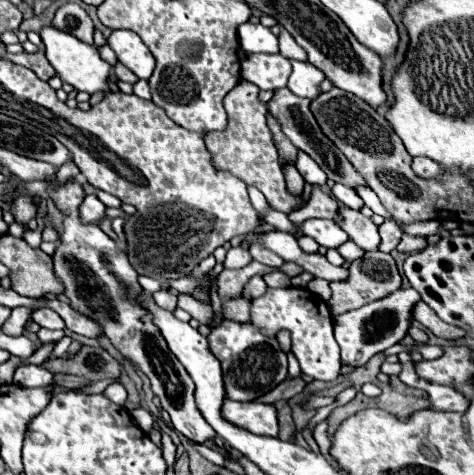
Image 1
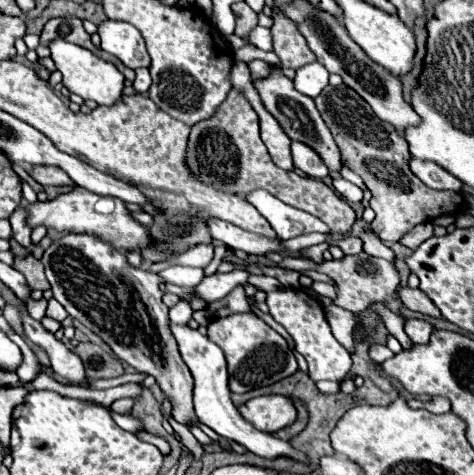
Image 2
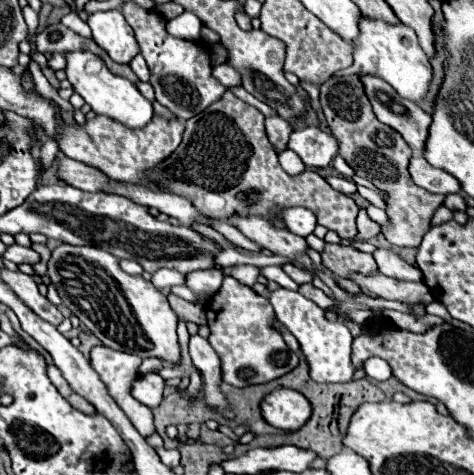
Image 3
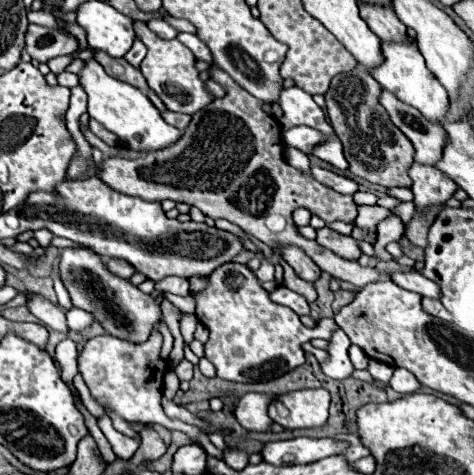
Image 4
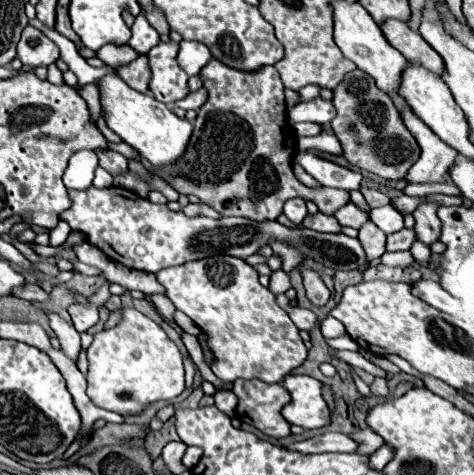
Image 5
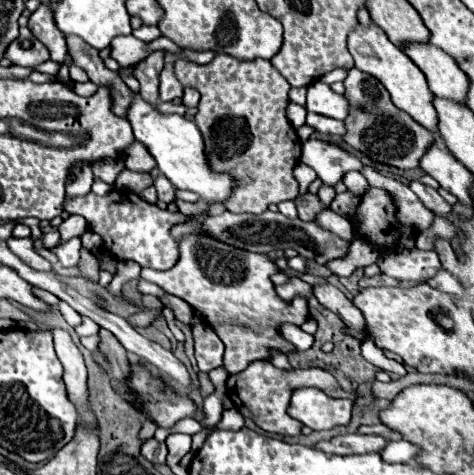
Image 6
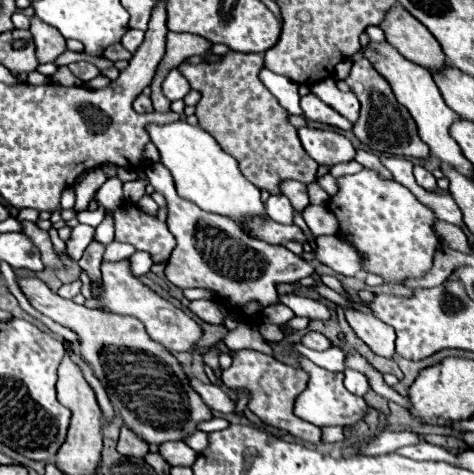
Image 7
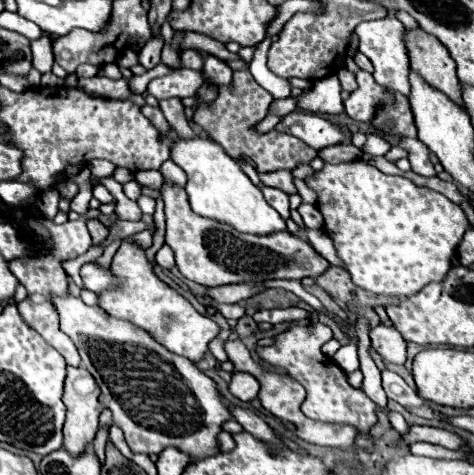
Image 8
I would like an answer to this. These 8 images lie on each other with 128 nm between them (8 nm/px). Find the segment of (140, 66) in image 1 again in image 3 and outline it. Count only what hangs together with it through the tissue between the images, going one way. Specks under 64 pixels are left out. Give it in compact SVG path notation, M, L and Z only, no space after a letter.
M120 10L94 12L88 18L88 26L92 28L96 44L104 48L114 62L130 64L130 60L140 52L134 30Z

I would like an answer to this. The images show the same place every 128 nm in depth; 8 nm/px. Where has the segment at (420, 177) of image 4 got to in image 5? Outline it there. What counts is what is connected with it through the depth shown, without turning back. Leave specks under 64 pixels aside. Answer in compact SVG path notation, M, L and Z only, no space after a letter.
M420 202L420 206L414 210L414 232L424 244L432 244L440 236L440 220L436 216L438 204L436 202Z

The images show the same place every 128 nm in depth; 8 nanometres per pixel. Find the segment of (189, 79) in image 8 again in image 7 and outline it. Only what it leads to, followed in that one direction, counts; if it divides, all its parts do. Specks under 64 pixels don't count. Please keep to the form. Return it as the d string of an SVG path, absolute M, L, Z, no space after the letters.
M174 68L166 78L164 78L164 84L162 84L162 92L168 100L180 100L184 98L188 92L190 92L190 84L188 80L184 80L184 76L180 76L180 72Z

